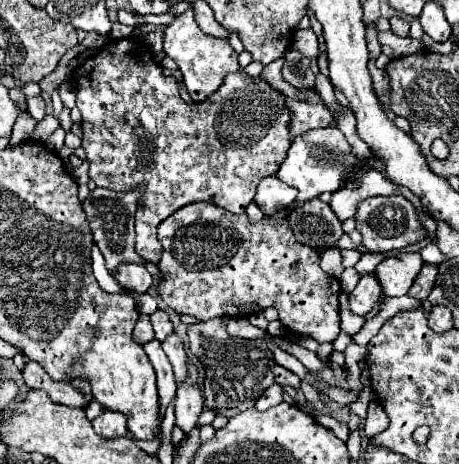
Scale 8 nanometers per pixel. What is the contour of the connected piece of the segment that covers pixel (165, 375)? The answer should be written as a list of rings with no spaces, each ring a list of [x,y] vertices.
[[[157,339],[149,341],[145,347],[145,353],[157,373],[157,393],[159,393],[159,415],[163,417],[165,415],[165,409],[167,405],[171,403],[171,399],[175,397],[175,389],[177,389],[177,381],[175,381],[175,375],[173,375],[173,367],[167,359],[167,355],[163,353],[161,349],[161,343]]]

